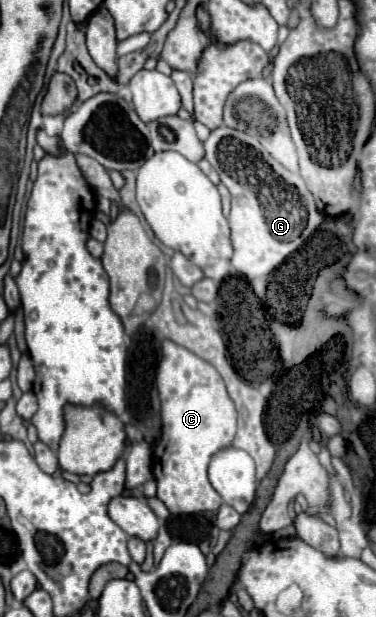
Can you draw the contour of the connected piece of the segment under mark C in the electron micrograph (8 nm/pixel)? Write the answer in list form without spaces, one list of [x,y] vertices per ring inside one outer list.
[[[164,339],[156,387],[162,401],[162,447],[164,447],[160,457],[162,473],[156,475],[158,483],[156,497],[174,515],[216,511],[220,507],[216,513],[218,529],[234,529],[240,521],[240,513],[236,513],[230,505],[222,505],[222,497],[212,489],[206,477],[210,457],[222,447],[228,447],[236,433],[234,403],[226,393],[220,373],[186,347],[170,339]]]

